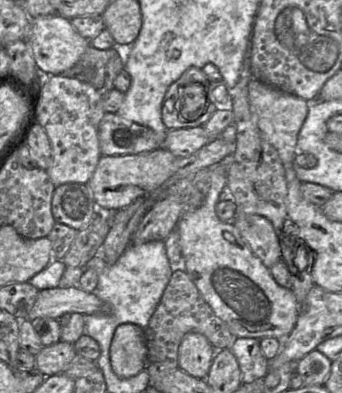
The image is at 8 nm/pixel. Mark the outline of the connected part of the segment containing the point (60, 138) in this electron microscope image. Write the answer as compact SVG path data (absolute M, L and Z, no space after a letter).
M43 75L32 99L33 127L39 124L51 145L51 163L45 170L55 187L65 183L87 184L101 158L98 128L105 112L102 108L102 93L92 85L63 75Z

